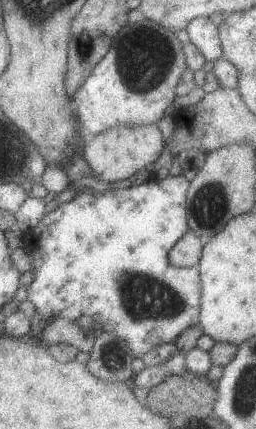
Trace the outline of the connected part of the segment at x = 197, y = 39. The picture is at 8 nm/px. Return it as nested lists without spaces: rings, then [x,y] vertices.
[[[210,17],[195,18],[188,28],[191,42],[196,43],[208,60],[216,63],[226,58],[221,28]]]

